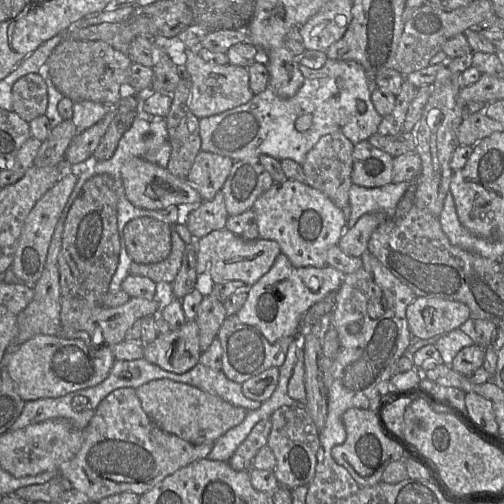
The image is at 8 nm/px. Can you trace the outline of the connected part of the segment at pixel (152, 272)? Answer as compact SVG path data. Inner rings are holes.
M171 225L171 252L169 256L157 263L140 264L132 261L130 274L147 277L155 283L168 282L173 283L182 264L182 258L186 249L186 243Z

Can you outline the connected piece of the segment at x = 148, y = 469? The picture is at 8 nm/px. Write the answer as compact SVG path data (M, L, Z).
M119 388L112 391L95 409L89 424L83 429L80 450L60 467L59 474L69 482L70 487L85 493L91 502L98 503L103 498L122 492L133 492L140 496L177 470L207 458L213 446L214 443L194 445L163 431L143 410L136 389Z

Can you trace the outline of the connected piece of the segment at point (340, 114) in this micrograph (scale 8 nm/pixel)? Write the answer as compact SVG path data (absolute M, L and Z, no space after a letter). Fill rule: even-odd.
M327 59L320 69L311 69L302 64L299 64L299 69L304 76L304 82L294 96L286 99L281 98L268 85L263 92L253 95L253 98L246 104L199 119L201 150L227 156L234 161L259 161L259 156L266 154L277 160L292 159L301 165L307 153L326 134L341 132L355 145L360 141L367 140L377 132L382 116L378 114L371 101L369 79L364 68L358 62ZM357 100L365 102L364 113L357 110ZM306 114L311 116L312 124L307 130L298 131L295 122Z

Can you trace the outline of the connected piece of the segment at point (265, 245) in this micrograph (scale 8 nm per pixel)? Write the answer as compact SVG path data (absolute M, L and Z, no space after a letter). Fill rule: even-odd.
M226 228L214 230L196 241L197 273L209 284L240 280L251 286L271 269L280 253L275 240L244 239Z

